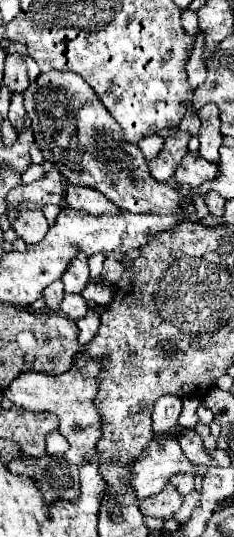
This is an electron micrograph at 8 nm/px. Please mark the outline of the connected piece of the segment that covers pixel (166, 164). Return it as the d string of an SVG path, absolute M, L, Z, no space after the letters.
M179 130L175 136L165 138L165 146L161 150L161 154L149 162L149 172L155 180L159 182L169 182L175 174L175 168L181 164L183 156L189 152L187 144L191 140L189 132Z

